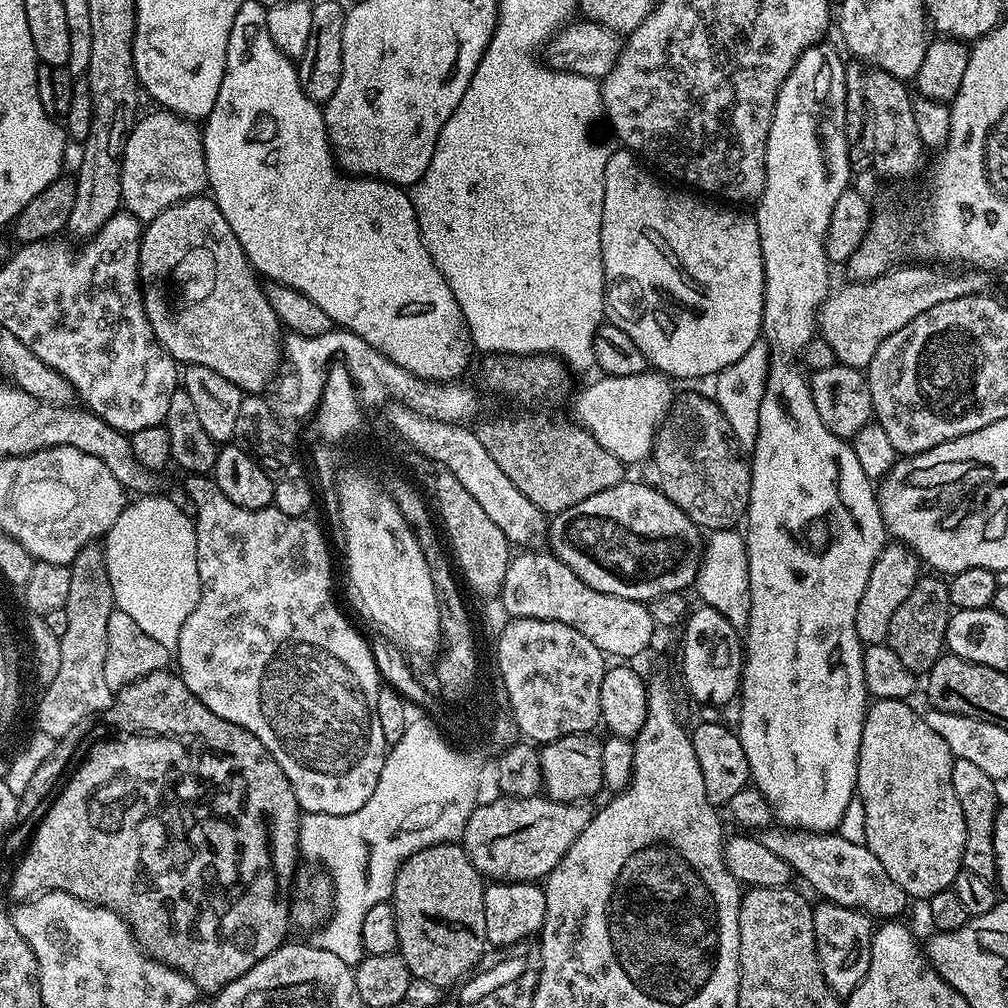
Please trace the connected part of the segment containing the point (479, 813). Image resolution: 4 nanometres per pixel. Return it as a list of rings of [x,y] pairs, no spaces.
[[[544,794],[532,796],[528,800],[499,799],[492,800],[489,804],[481,803],[472,811],[462,837],[470,862],[474,862],[481,876],[492,882],[497,880],[543,881],[555,870],[558,862],[562,862],[562,858],[570,850],[578,834],[582,834],[582,830],[586,830],[586,826],[592,821],[593,809],[584,802],[563,804],[557,800],[549,800]]]

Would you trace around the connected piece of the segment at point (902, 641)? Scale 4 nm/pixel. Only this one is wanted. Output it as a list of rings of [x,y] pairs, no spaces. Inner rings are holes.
[[[924,574],[917,580],[906,602],[898,606],[894,618],[890,618],[887,643],[902,660],[902,666],[917,674],[927,674],[934,662],[945,651],[944,635],[950,615],[949,585],[936,574]]]

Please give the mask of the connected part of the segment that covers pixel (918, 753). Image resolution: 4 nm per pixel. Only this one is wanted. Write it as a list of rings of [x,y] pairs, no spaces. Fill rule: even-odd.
[[[873,699],[868,706],[868,713],[864,716],[862,726],[862,742],[858,750],[858,774],[856,775],[856,796],[860,798],[865,808],[865,846],[882,862],[886,874],[906,890],[910,898],[916,896],[920,902],[927,902],[931,896],[939,892],[949,891],[956,883],[956,876],[962,870],[964,863],[964,851],[966,850],[966,818],[962,818],[962,806],[958,803],[958,794],[954,794],[954,782],[952,781],[953,755],[950,746],[934,730],[930,730],[928,723],[924,721],[923,715],[911,708],[908,700],[878,700]]]

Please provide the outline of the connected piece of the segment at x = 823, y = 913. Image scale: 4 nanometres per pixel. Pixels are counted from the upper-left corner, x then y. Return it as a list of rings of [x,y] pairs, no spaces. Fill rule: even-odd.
[[[827,902],[817,903],[812,917],[822,978],[826,978],[826,986],[830,986],[836,996],[846,998],[860,985],[862,978],[866,978],[866,970],[870,970],[873,917],[867,912],[859,912],[857,908]]]

